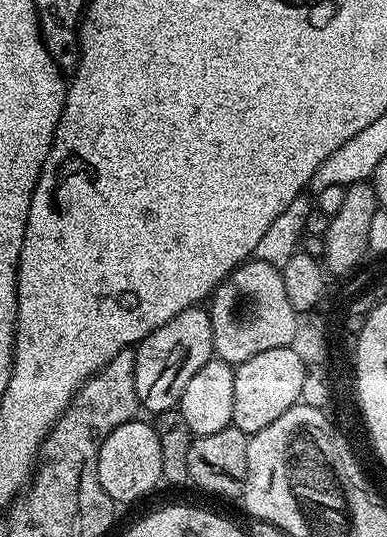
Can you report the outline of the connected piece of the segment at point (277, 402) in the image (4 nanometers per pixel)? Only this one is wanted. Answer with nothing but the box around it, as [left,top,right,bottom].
[232,346,308,438]

